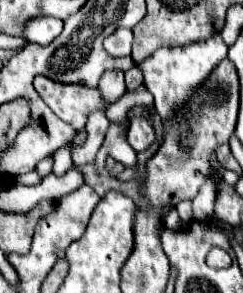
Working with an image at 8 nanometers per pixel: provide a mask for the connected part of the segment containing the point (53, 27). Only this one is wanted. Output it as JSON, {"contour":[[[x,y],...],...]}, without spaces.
{"contour":[[[54,18],[30,20],[30,24],[26,26],[26,40],[46,46],[54,38],[58,38],[60,32],[62,32],[62,20],[54,20]]]}

